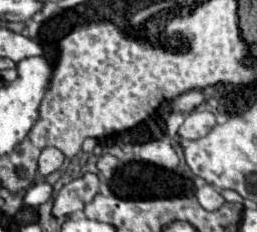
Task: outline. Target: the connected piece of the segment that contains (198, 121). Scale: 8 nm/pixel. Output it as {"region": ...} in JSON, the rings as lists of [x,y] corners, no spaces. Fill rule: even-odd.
{"region":[[[193,111],[185,115],[185,123],[179,127],[183,139],[201,139],[217,125],[217,117],[211,111]]]}

